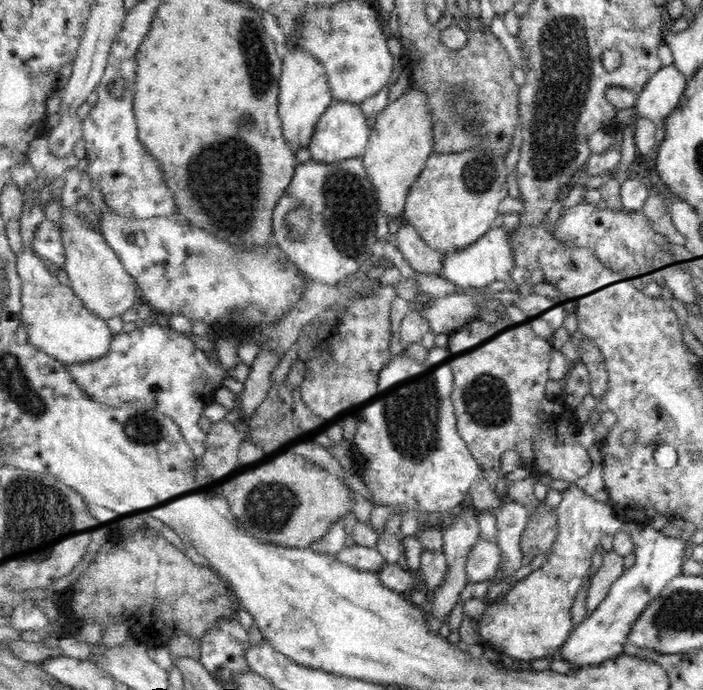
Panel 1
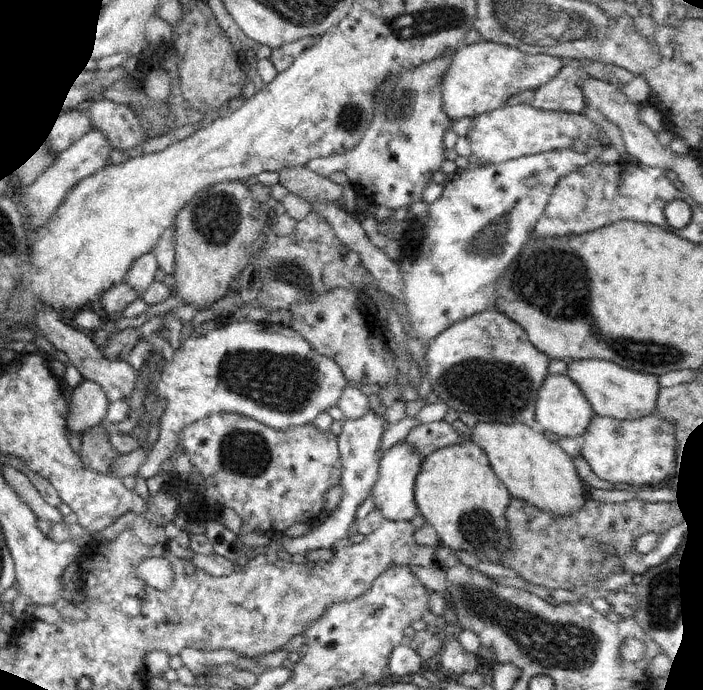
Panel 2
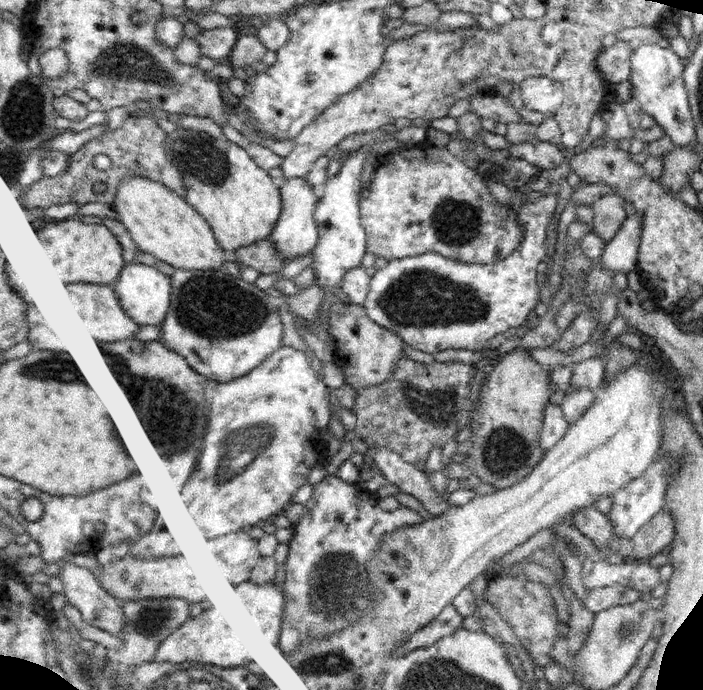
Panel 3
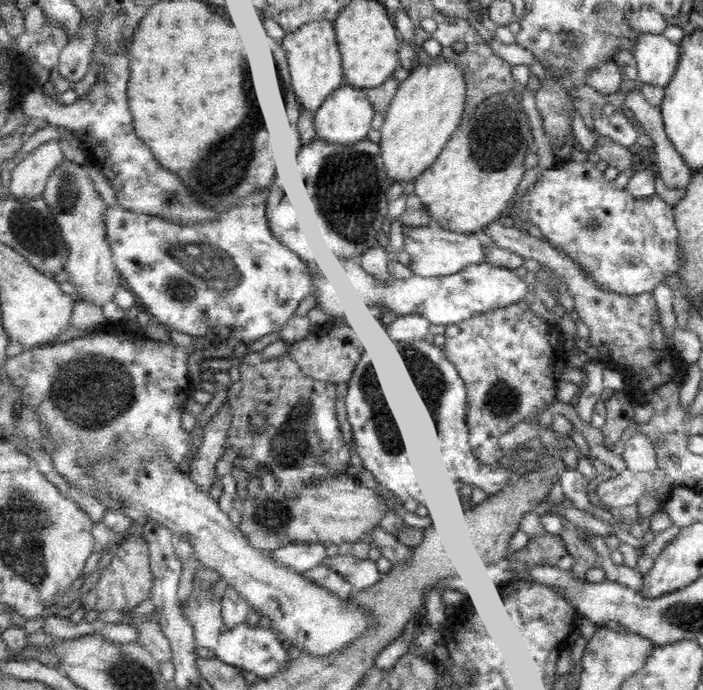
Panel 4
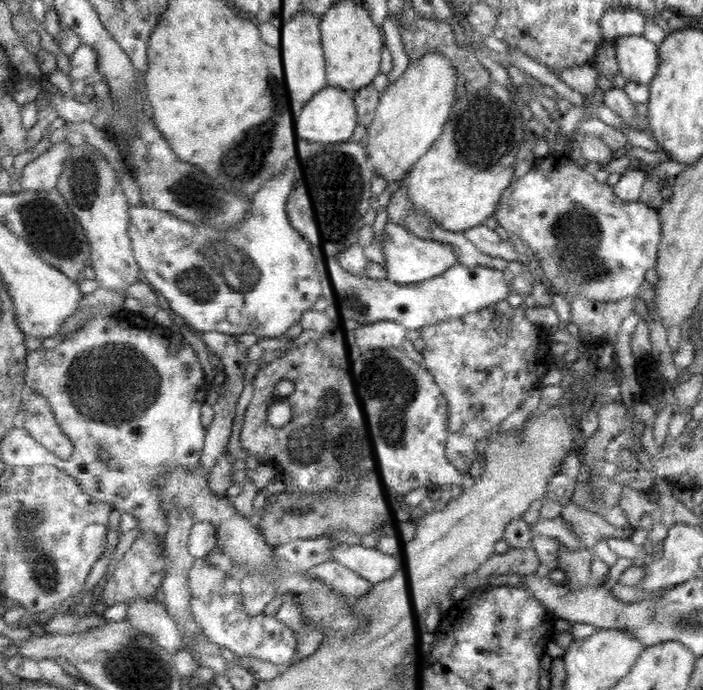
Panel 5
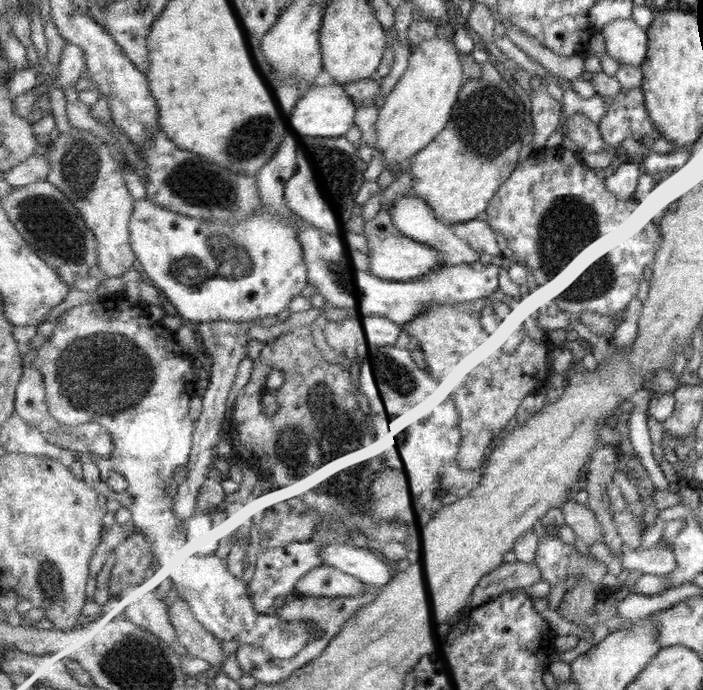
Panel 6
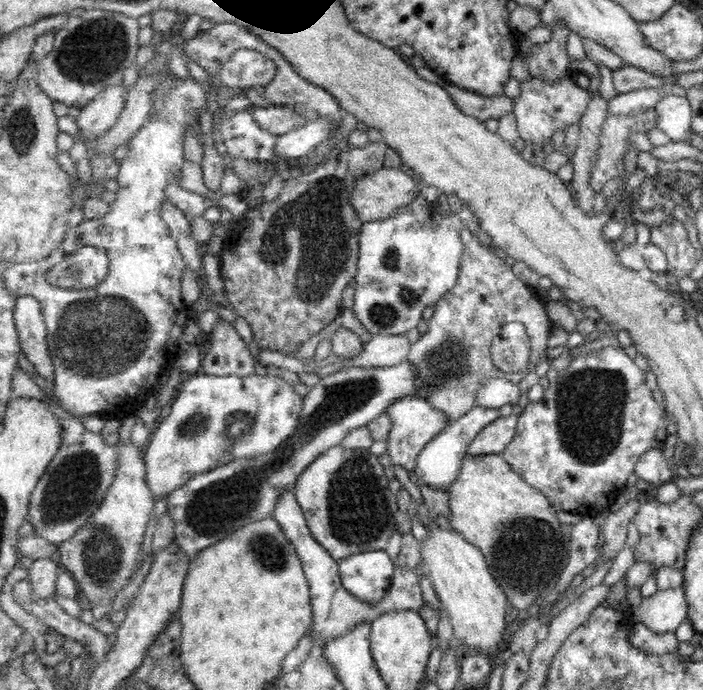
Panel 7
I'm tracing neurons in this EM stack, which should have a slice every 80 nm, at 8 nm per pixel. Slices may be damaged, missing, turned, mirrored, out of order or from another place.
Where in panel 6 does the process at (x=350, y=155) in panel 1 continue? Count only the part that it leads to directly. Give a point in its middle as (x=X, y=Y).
(x=326, y=111)

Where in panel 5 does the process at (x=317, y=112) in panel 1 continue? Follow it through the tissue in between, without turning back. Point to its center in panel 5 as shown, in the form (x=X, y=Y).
(x=297, y=54)

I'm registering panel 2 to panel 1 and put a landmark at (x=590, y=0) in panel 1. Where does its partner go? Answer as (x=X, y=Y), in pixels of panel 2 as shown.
(x=601, y=687)

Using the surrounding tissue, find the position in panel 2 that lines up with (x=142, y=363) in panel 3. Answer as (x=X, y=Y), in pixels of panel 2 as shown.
(x=572, y=339)

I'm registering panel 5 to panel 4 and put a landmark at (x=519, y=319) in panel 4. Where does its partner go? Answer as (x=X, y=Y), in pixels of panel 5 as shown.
(x=503, y=323)

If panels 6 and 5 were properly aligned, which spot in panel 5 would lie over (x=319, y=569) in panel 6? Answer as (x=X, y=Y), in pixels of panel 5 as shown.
(x=317, y=566)

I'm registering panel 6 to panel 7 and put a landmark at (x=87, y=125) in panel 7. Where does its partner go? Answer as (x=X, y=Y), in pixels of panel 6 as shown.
(x=119, y=590)

